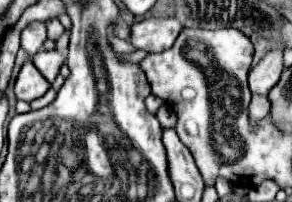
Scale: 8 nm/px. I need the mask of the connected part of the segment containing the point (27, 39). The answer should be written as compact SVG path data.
M34 21L22 31L22 47L28 51L28 55L36 55L42 51L42 43L46 41L46 23Z

